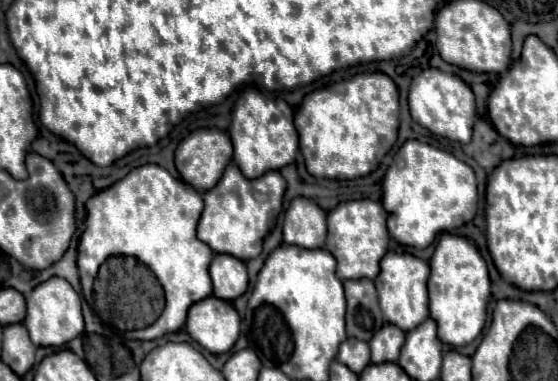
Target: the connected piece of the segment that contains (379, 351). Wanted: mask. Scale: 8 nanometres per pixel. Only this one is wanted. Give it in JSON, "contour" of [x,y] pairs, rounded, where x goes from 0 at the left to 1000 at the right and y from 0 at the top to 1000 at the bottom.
{"contour":[[[686,853],[668,890],[665,906],[665,953],[690,953],[690,948],[711,948],[715,921],[722,911],[726,874],[708,853]]]}

